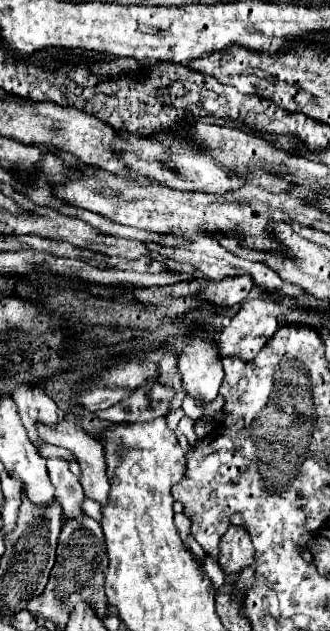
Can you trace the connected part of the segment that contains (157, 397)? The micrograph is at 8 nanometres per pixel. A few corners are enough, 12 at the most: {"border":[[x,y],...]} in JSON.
{"border":[[135,389],[95,415],[111,423],[153,421],[171,411],[173,389]]}

